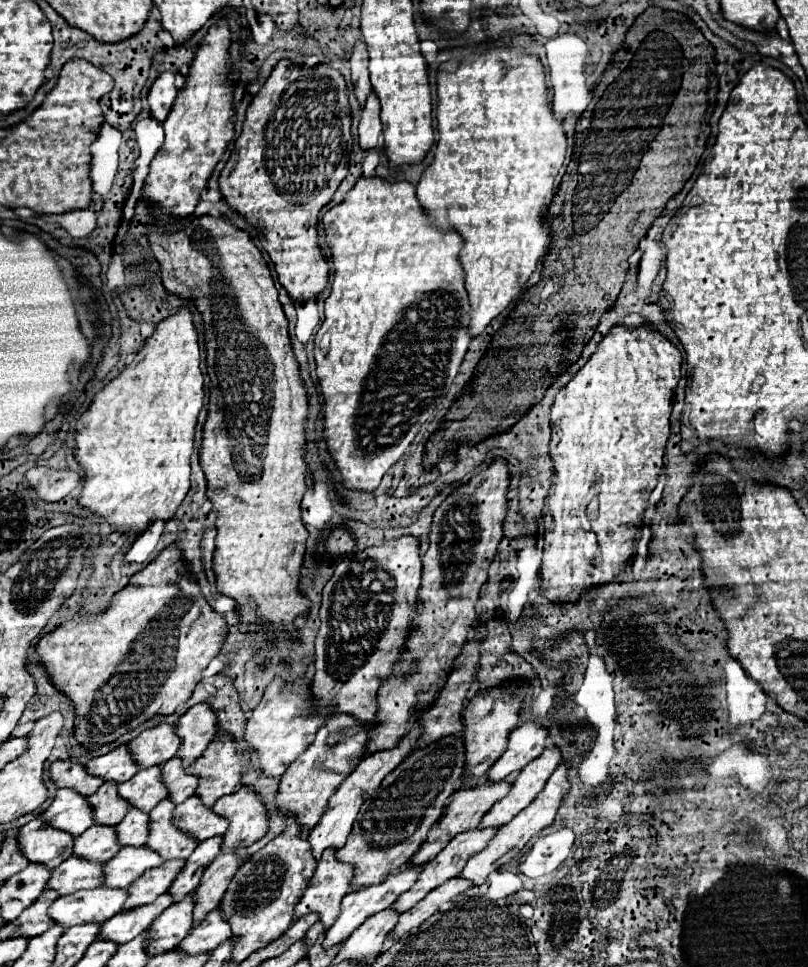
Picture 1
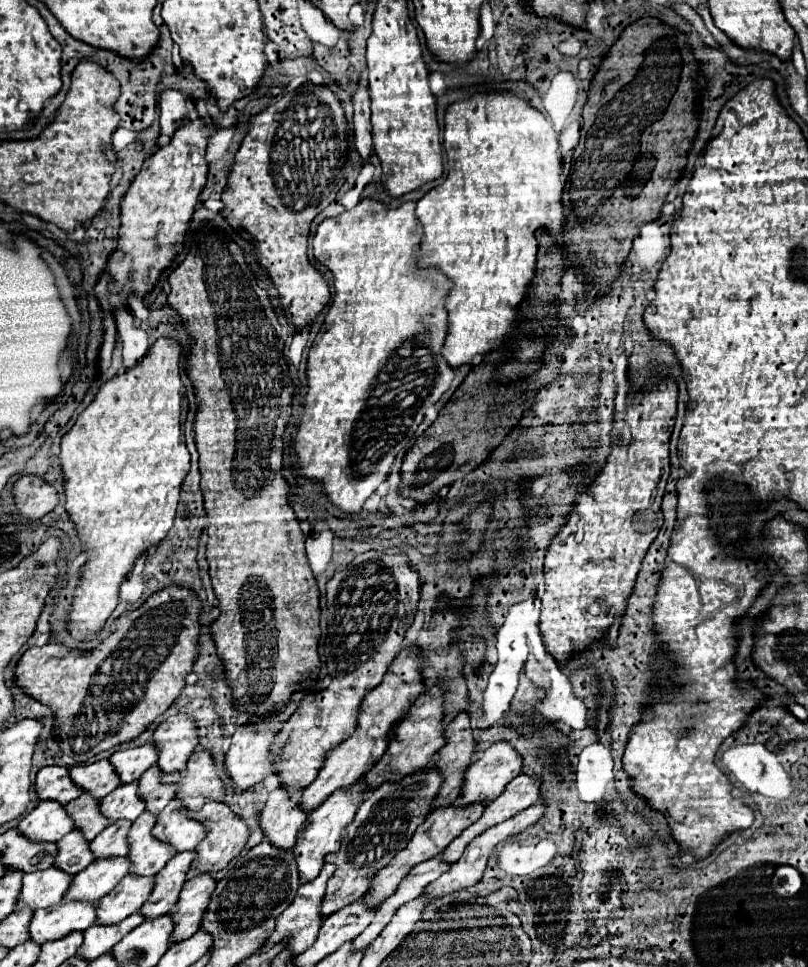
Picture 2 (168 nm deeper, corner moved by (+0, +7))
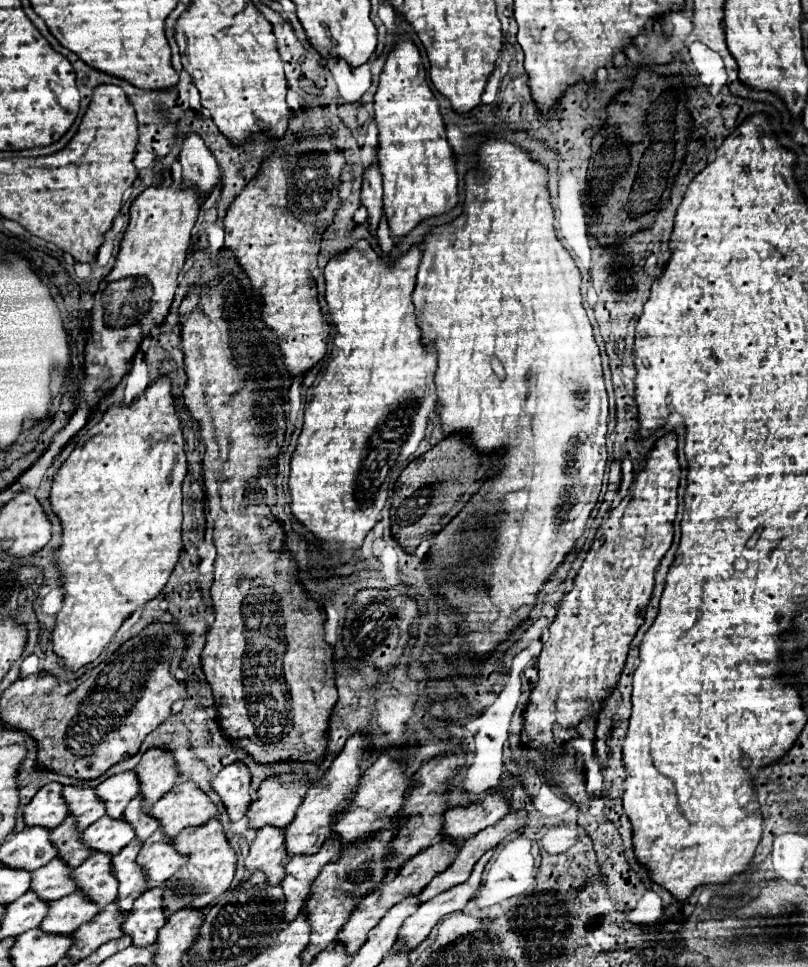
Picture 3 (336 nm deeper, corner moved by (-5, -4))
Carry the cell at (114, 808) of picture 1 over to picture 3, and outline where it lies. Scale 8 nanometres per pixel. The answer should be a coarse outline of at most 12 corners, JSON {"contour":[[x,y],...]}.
{"contour":[[74,816],[52,830],[58,858],[78,868],[92,854],[80,844]]}

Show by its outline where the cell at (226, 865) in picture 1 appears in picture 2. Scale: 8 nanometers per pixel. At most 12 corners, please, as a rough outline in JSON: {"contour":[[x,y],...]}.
{"contour":[[211,873],[185,881],[175,909],[173,943],[199,929],[215,891]]}

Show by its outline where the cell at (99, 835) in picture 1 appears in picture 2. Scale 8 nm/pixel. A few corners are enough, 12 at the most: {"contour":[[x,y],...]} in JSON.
{"contour":[[73,829],[59,841],[55,867],[75,875],[91,857],[89,841]]}

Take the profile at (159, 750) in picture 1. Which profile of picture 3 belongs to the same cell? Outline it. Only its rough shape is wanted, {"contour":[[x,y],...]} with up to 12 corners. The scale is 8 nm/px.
{"contour":[[130,772],[106,778],[96,796],[106,816],[122,816],[140,784]]}

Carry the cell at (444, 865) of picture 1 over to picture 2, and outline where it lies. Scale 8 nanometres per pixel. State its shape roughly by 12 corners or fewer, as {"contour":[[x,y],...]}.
{"contour":[[441,855],[415,865],[397,891],[377,909],[371,925],[355,939],[367,945],[385,929],[401,905],[419,897],[449,869]]}

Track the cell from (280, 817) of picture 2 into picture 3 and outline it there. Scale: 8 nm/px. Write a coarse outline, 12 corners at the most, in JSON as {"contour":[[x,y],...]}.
{"contour":[[284,830],[256,832],[246,856],[248,880],[264,872],[276,886],[284,878]]}

